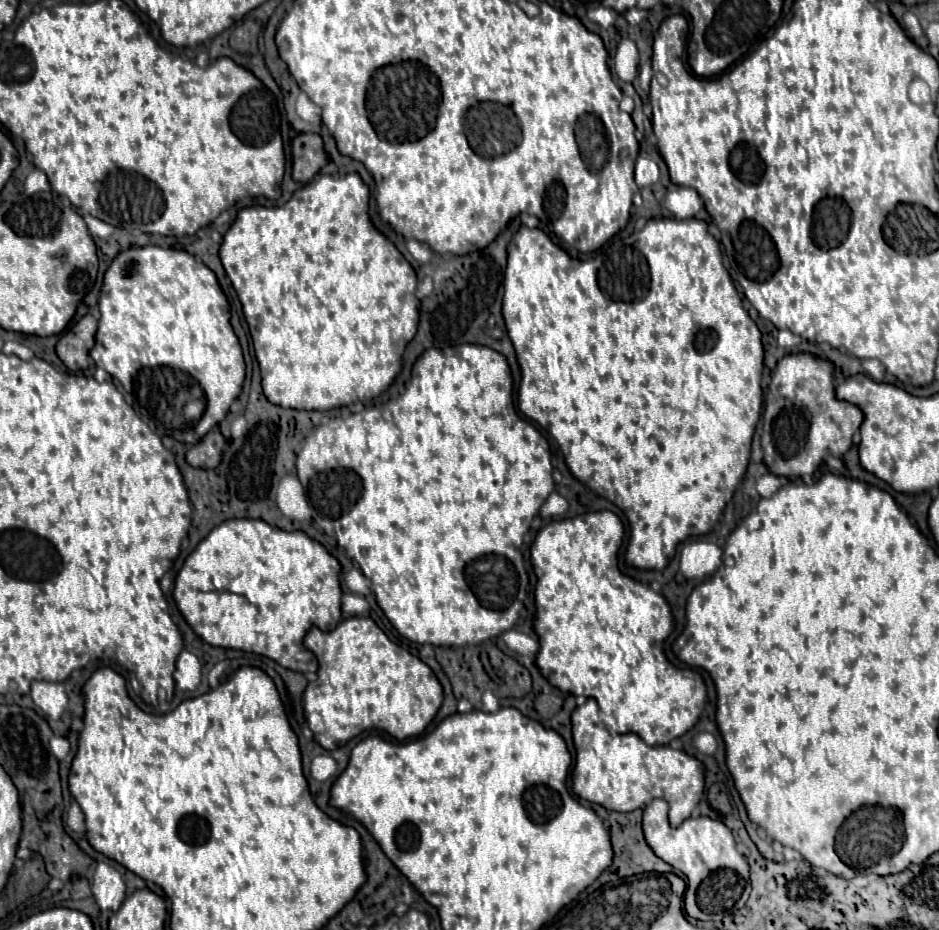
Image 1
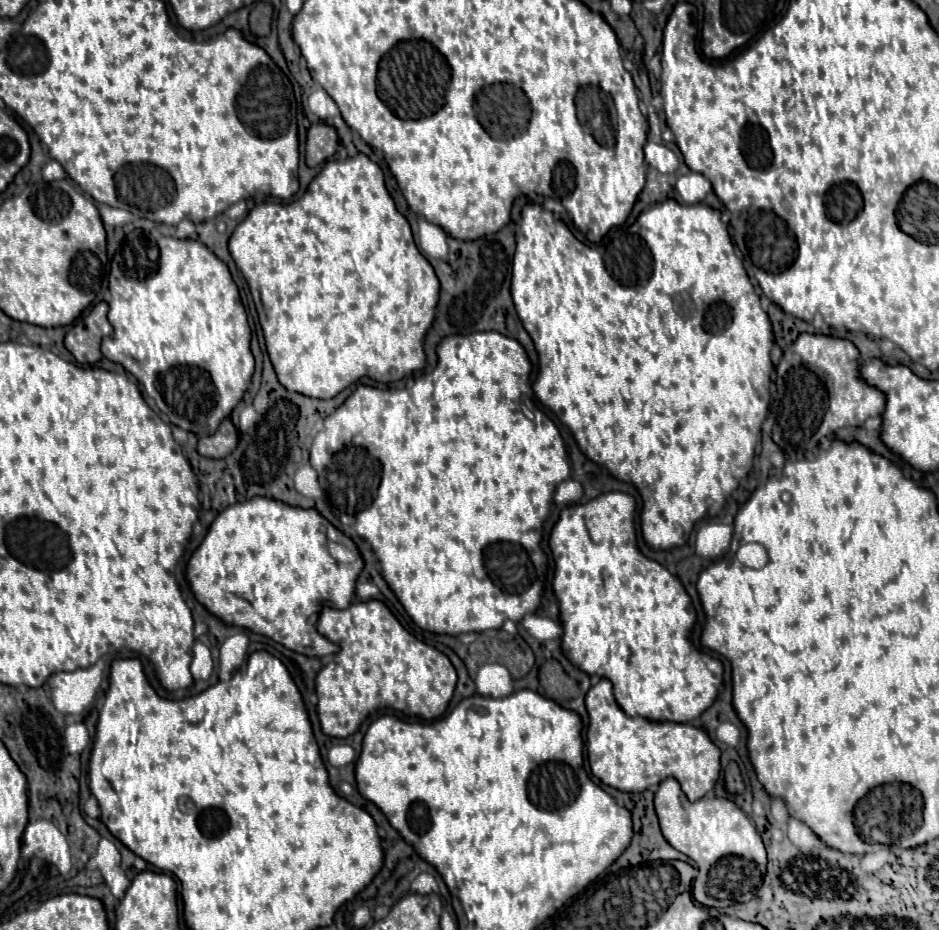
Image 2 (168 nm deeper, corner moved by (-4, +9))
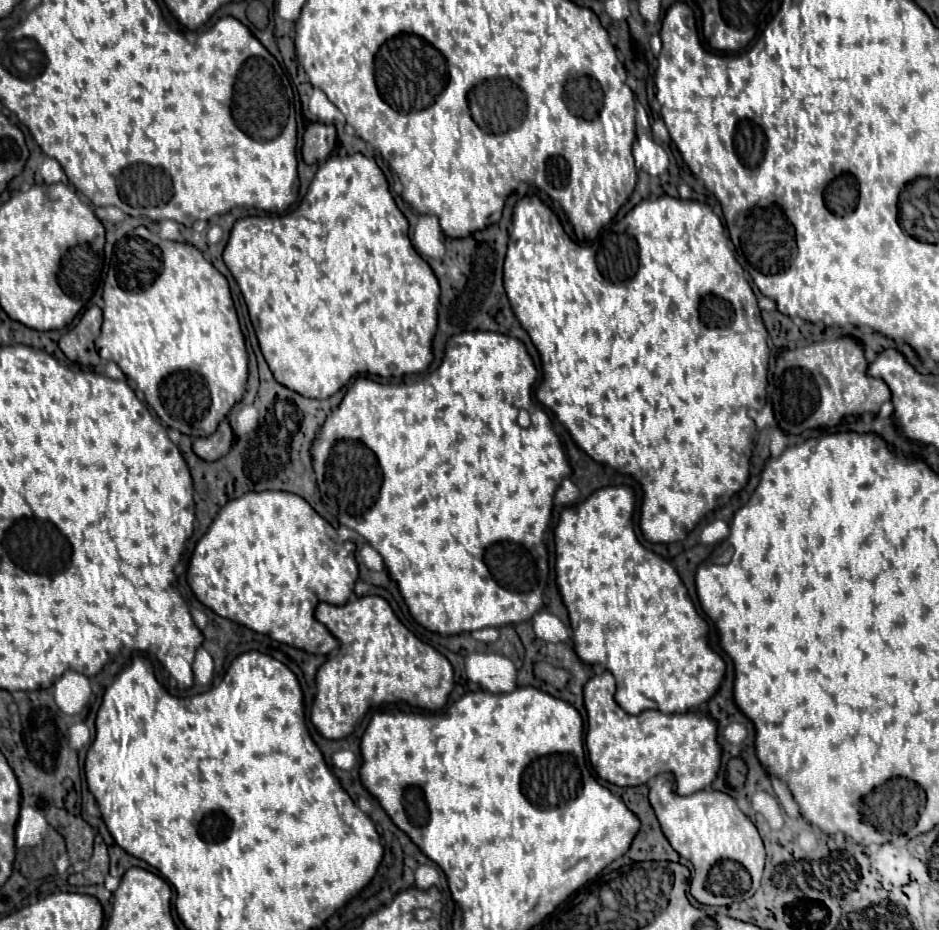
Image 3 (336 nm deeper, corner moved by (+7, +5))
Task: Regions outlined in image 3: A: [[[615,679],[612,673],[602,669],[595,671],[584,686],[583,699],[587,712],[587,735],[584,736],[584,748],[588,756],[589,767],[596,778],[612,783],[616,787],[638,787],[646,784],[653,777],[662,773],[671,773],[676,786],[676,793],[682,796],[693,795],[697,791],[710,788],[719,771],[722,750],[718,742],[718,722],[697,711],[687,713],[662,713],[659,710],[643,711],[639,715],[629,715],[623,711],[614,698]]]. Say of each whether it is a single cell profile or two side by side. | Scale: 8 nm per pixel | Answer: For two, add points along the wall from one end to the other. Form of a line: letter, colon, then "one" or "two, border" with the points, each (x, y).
A: one

